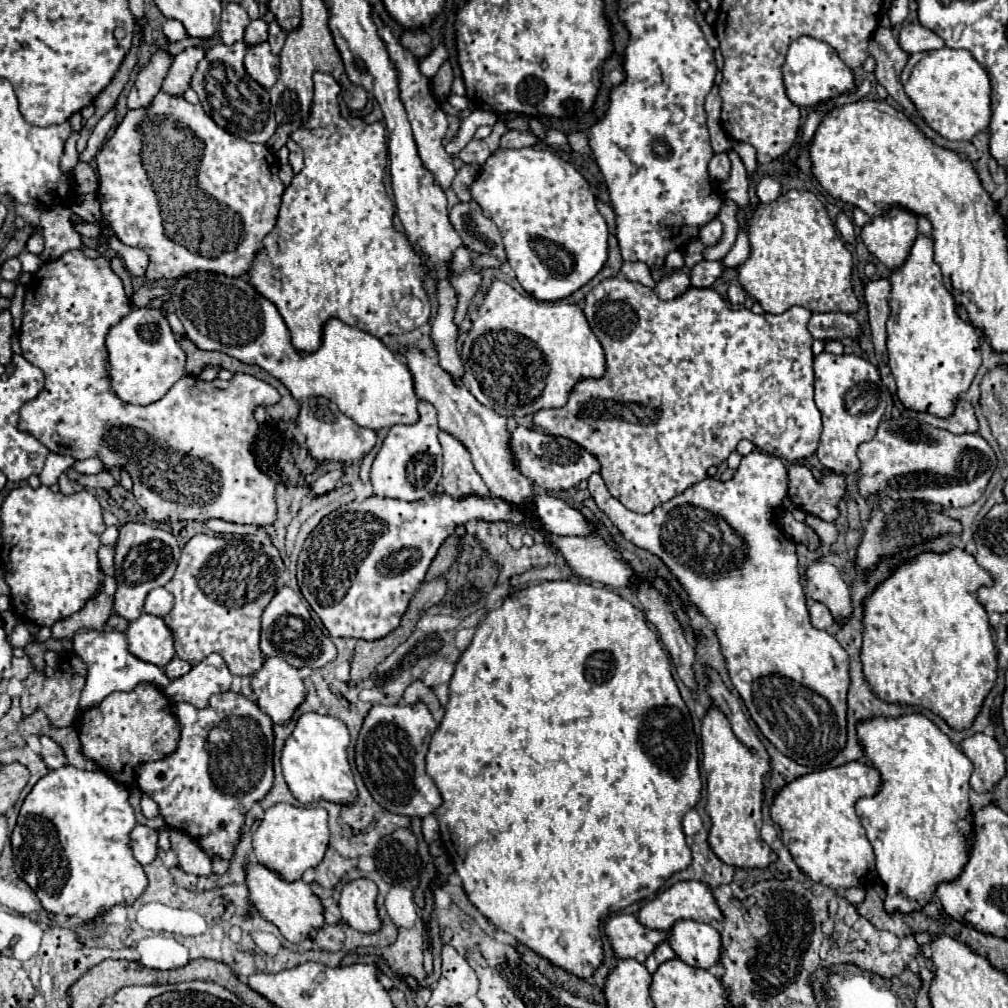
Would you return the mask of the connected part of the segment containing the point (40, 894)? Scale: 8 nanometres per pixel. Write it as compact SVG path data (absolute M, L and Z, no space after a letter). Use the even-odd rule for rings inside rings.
M72 765L48 771L22 803L18 823L12 831L12 851L18 875L34 889L42 907L56 915L70 915L88 921L96 913L114 907L130 905L146 889L142 865L130 849L130 831L136 827L134 811L128 803L128 791L110 779L104 771L82 771Z

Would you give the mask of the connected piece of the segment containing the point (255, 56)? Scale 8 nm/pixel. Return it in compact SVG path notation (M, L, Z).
M268 43L250 45L246 49L244 67L254 81L258 81L262 87L270 89L278 81L278 75L280 75L280 57L270 53Z

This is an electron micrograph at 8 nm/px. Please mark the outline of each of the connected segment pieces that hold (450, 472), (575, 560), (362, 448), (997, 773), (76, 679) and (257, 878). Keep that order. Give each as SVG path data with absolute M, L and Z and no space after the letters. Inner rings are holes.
M440 431L438 439L444 451L444 471L442 471L444 491L452 497L466 497L466 495L486 497L488 487L476 473L470 451L454 435L446 431Z
M546 535L546 539L550 541L550 545L556 547L556 551L566 559L566 563L572 567L572 571L578 577L590 579L590 583L600 583L604 587L618 589L618 591L630 587L632 575L634 575L632 567L626 565L620 559L618 551L614 547L606 545L602 539L592 537L592 535L588 535L588 537L550 537L550 535Z
M310 397L310 399L300 401L298 423L300 423L300 429L306 437L308 451L316 461L350 463L350 461L362 459L376 445L376 435L372 429L364 429L364 427L356 425L350 417L346 417L336 407L336 403L332 403L326 397Z
M976 733L972 737L966 737L960 743L960 749L974 765L974 773L970 777L972 789L976 793L990 793L1006 773L1006 761L996 739L984 733Z
M70 657L60 661L60 667L54 671L52 677L48 677L44 671L32 671L28 679L24 681L24 693L22 693L22 713L28 717L34 711L44 711L50 725L54 727L70 727L74 723L74 717L80 709L80 693L86 685L86 663L84 661L70 661Z
M250 861L244 863L244 869L246 869L246 887L250 893L250 903L254 905L254 909L258 909L258 913L266 921L274 923L290 943L298 943L300 939L308 937L312 929L318 929L324 925L320 899L312 893L310 885L306 885L300 879L286 881L282 879L280 873L268 869L266 865L254 865Z

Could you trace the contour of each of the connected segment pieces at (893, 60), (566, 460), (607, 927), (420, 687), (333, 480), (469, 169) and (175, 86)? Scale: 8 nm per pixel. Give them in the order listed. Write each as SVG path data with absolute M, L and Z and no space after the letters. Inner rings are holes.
M878 27L870 39L868 45L868 53L876 59L876 79L878 83L894 97L896 103L900 103L900 107L910 113L910 115L918 115L916 107L912 105L912 101L908 99L908 95L902 89L900 83L900 71L904 69L908 55L900 49L892 29L886 27Z
M516 427L512 433L512 451L516 455L516 461L520 465L520 471L534 483L538 483L544 489L554 489L554 491L566 491L570 487L576 487L580 481L588 479L592 473L600 473L598 459L582 449L578 443L570 439L560 439L554 435L546 435L540 429L526 429L526 427Z
M626 913L610 915L604 923L604 931L618 959L630 957L642 963L658 943L668 939L666 931L646 929L636 921L634 915L626 915Z
M414 681L414 683L404 691L404 703L414 705L414 703L418 703L418 701L426 703L430 711L436 711L436 709L440 707L438 697L434 695L434 691L432 691L430 687L426 687L422 681Z
M332 469L332 471L324 473L324 475L320 475L320 477L312 483L312 491L314 491L316 495L330 493L332 489L336 489L336 483L340 481L340 477L342 477L342 471L340 471L340 469Z
M464 165L464 167L456 173L456 177L454 177L454 181L452 181L452 189L454 189L454 193L458 195L458 199L460 199L462 203L468 203L468 201L472 199L472 197L470 197L470 185L472 185L472 181L476 179L478 169L480 169L480 167L476 167L476 165Z
M188 47L182 53L178 53L162 83L162 91L170 95L182 95L190 87L190 79L196 71L196 65L204 59L204 55L206 51L202 47Z

